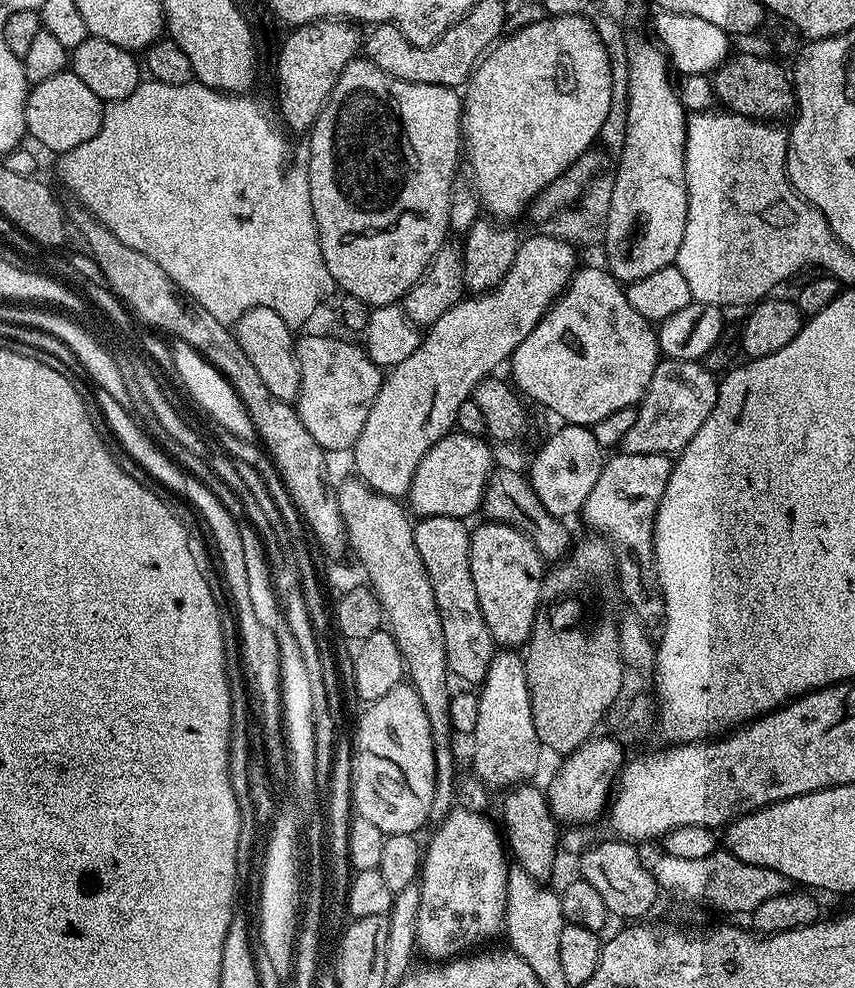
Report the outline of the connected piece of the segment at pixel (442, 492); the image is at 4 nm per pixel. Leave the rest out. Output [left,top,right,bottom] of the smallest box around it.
[407,430,494,520]

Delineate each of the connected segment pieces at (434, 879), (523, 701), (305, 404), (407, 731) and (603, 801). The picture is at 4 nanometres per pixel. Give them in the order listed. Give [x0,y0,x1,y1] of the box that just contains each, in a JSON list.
[[416,806,508,962],[470,650,542,790],[294,336,384,454],[350,682,436,836],[546,738,626,826]]

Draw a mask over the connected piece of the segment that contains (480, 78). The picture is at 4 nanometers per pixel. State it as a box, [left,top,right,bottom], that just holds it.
[460,15,612,222]

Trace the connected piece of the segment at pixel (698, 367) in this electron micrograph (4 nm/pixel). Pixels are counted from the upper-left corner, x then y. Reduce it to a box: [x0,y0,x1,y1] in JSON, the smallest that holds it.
[618,359,718,454]

